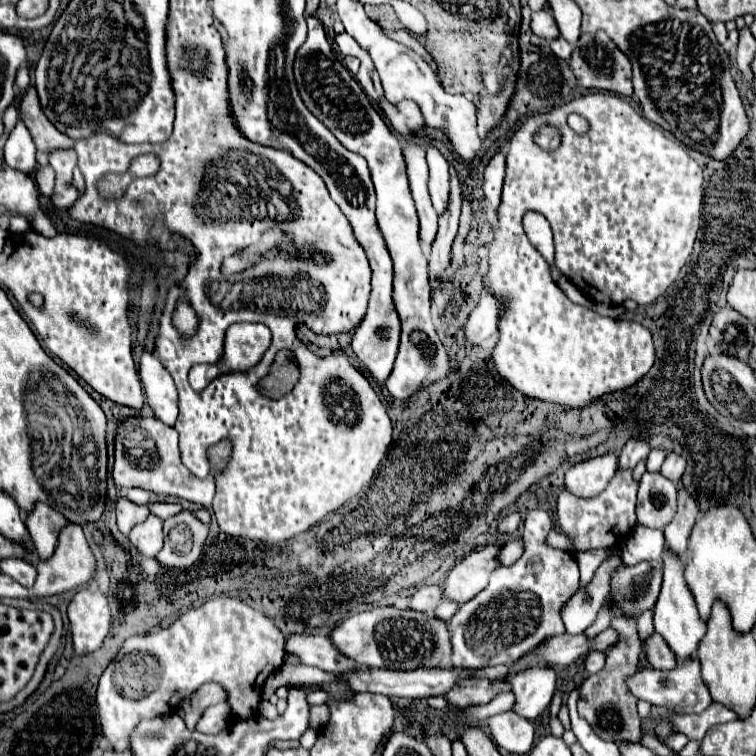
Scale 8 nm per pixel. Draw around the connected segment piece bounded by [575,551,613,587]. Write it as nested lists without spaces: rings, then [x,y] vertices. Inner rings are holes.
[[[585,551],[585,553],[577,553],[577,563],[579,563],[579,571],[581,571],[581,587],[587,585],[595,573],[595,569],[607,559],[611,557],[613,553],[611,551]]]

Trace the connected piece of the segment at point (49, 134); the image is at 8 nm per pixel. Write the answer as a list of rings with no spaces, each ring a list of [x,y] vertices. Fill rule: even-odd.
[[[35,87],[27,89],[25,97],[21,99],[19,113],[21,113],[21,119],[25,121],[25,125],[27,125],[27,129],[29,129],[39,151],[49,153],[49,151],[55,151],[55,149],[71,149],[73,147],[73,139],[63,135],[61,131],[57,131],[49,123],[49,119],[43,115]]]

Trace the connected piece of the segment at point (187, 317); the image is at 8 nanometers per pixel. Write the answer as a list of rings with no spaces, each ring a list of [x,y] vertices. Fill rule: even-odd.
[[[179,303],[173,312],[173,323],[184,337],[191,337],[197,330],[199,319],[187,303]]]

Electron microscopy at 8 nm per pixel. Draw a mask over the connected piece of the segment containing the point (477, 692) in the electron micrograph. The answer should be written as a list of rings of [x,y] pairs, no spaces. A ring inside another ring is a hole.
[[[461,679],[449,693],[445,693],[445,701],[453,707],[467,707],[471,705],[485,705],[489,703],[499,691],[511,691],[509,683],[499,683],[499,681],[489,681],[489,679]]]

